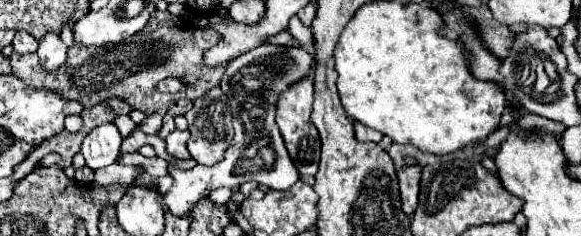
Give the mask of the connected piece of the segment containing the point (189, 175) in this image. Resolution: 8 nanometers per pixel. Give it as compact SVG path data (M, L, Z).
M264 43L262 47L256 47L254 51L248 51L248 55L240 55L226 65L220 85L226 91L234 111L234 139L230 151L226 151L226 157L212 167L194 167L190 171L182 171L168 163L167 170L174 177L174 183L164 195L164 205L174 217L190 217L194 205L218 187L236 189L246 181L254 181L268 189L286 191L300 179L300 173L284 147L278 125L274 123L274 103L278 99L278 91L284 91L290 87L290 83L296 83L310 71L310 63L312 55L302 47Z

